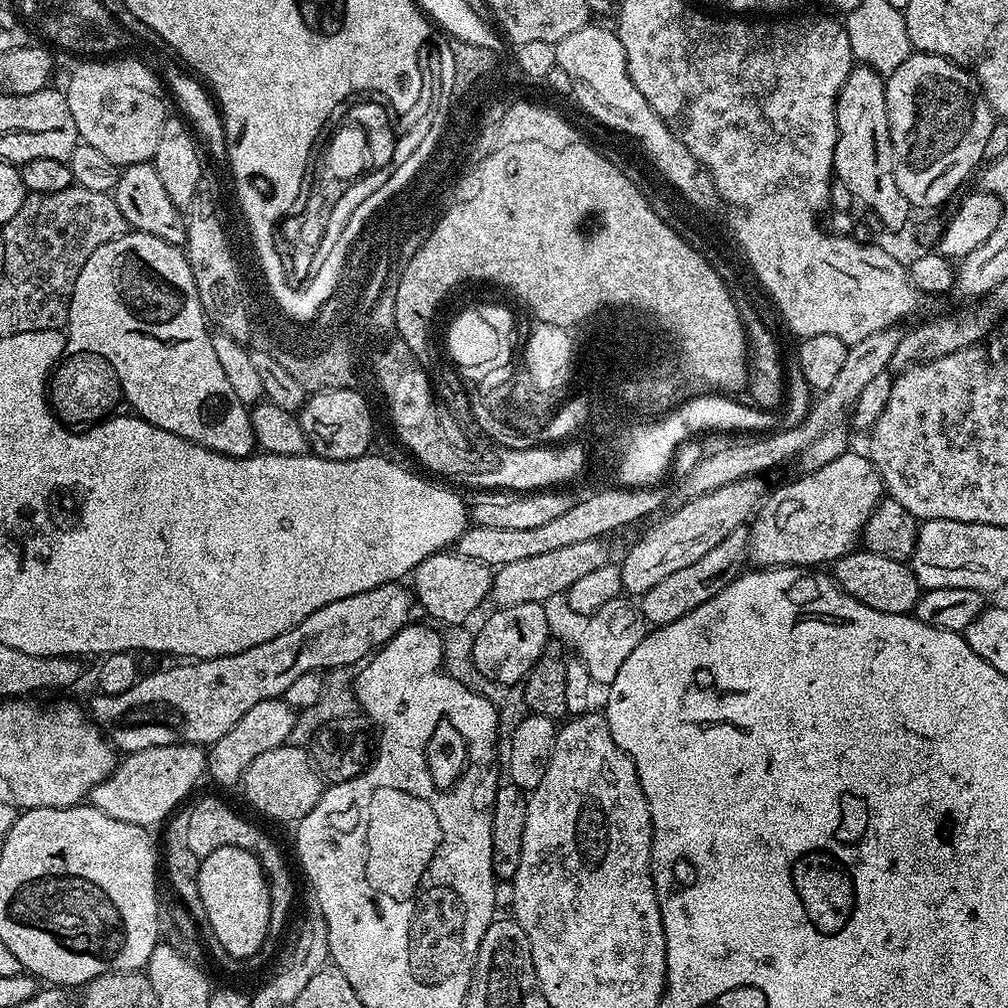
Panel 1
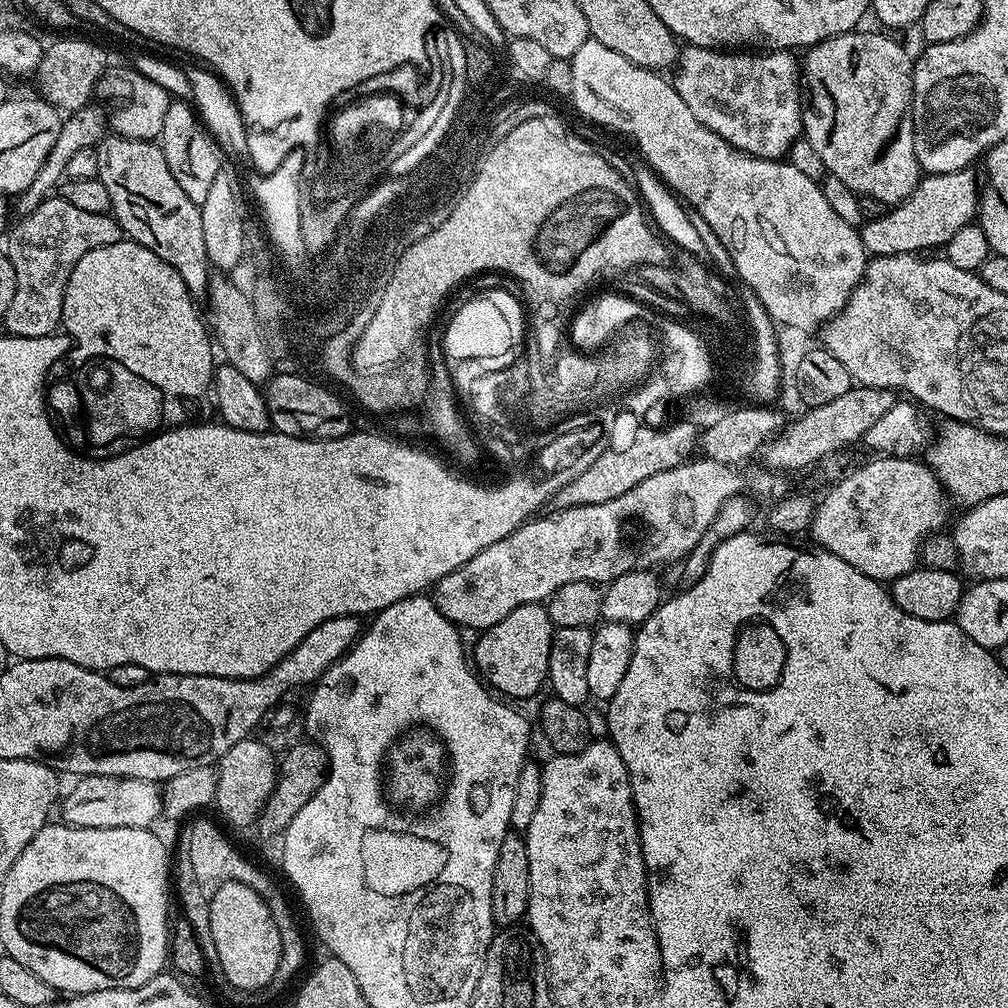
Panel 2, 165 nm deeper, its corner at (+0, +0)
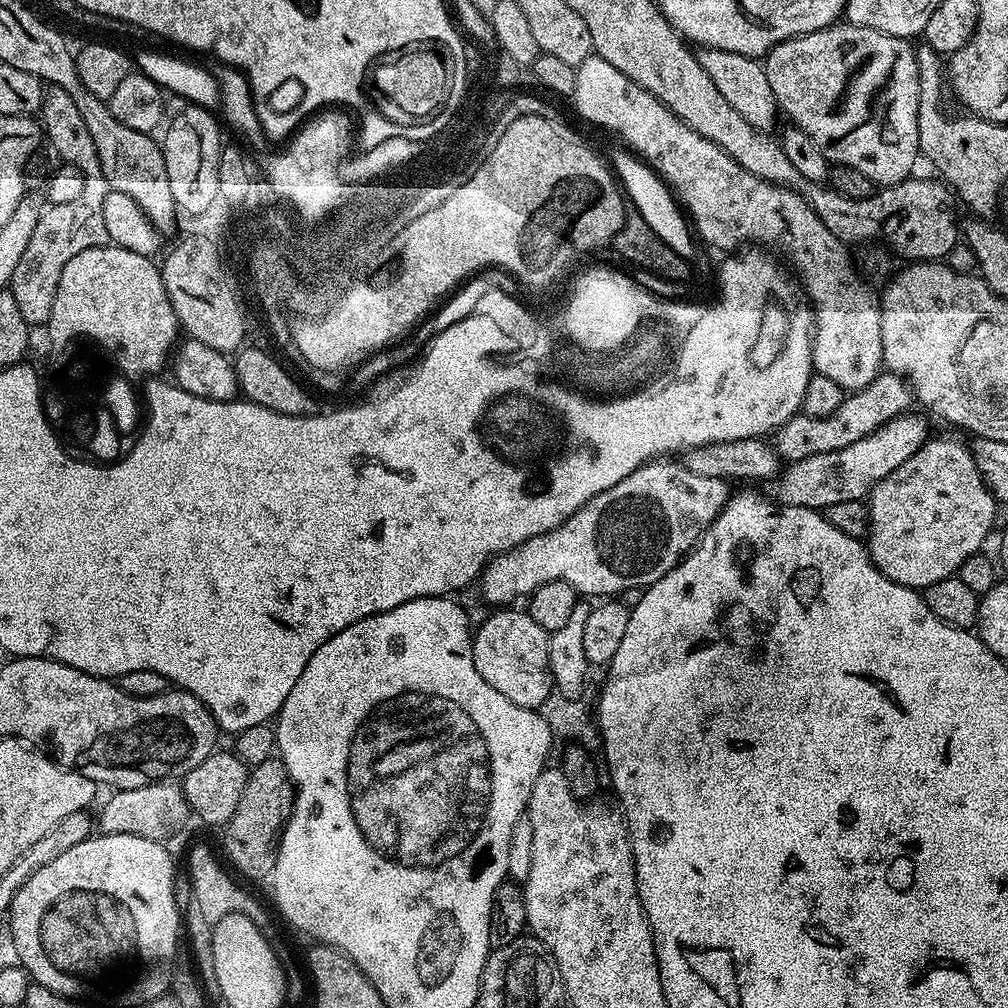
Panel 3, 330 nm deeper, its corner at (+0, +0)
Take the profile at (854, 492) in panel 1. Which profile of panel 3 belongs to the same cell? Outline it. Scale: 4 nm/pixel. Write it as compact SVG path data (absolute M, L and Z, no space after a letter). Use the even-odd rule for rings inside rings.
M930 438L898 470L886 474L866 497L868 507L868 558L884 579L898 582L901 588L927 590L934 582L957 575L962 562L985 546L984 539L992 532L998 501L984 484L982 474L972 457L971 447L960 440Z

